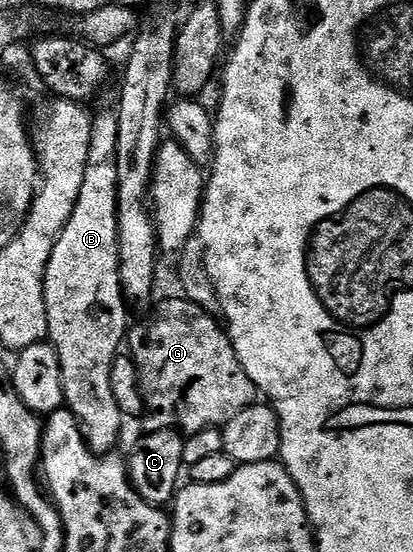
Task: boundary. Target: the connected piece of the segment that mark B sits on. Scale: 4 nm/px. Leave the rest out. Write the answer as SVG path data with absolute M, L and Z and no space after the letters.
M117 108L102 109L95 112L90 119L92 127L92 139L88 143L88 163L84 171L84 184L80 186L80 199L76 199L76 207L72 211L72 219L68 219L68 227L56 239L56 247L52 247L52 259L48 259L48 292L46 295L46 310L48 311L48 340L53 345L56 355L60 355L60 375L62 376L62 386L66 396L65 408L78 421L78 426L82 429L82 437L87 445L95 453L101 455L109 453L115 448L118 441L118 432L122 429L124 414L116 403L116 398L112 393L112 367L116 358L119 357L120 350L128 337L128 324L126 325L126 305L127 298L122 292L122 280L120 279L120 259L118 258L118 156L116 155L116 139L120 139L120 123L118 122Z

